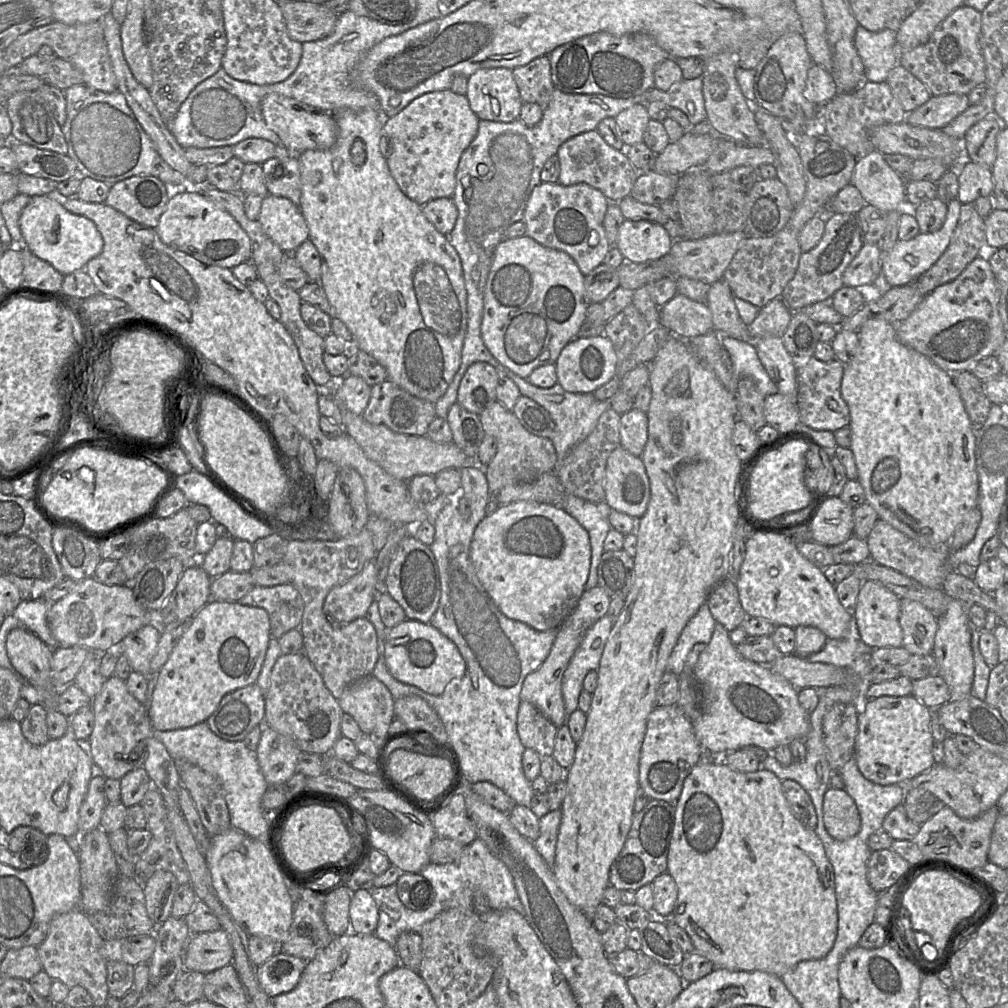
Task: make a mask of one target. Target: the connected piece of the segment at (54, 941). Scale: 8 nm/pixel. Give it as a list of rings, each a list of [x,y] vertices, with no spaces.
[[[73,909],[52,919],[45,940],[37,947],[42,970],[52,980],[59,980],[69,988],[80,985],[92,997],[94,1006],[104,1006],[109,997],[106,960],[100,954],[104,939],[81,909]]]

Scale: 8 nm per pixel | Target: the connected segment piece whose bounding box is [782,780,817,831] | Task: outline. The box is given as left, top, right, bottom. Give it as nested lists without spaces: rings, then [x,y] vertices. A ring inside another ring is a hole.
[[[782,780],[782,789],[792,815],[803,827],[815,831],[816,810],[806,790],[794,780]]]

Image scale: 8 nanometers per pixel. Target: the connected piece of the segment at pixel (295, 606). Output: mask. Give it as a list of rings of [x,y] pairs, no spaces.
[[[292,584],[270,587],[254,586],[238,603],[260,607],[267,611],[271,638],[279,639],[286,632],[300,628],[304,602]]]

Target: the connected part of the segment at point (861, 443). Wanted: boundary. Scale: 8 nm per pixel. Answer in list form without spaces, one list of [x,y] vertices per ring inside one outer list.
[[[869,319],[862,325],[858,336],[858,351],[854,358],[845,364],[841,383],[841,395],[850,409],[851,421],[849,427],[852,432],[850,449],[855,456],[858,481],[864,488],[866,502],[876,510],[879,519],[888,522],[923,547],[931,547],[939,543],[949,543],[965,515],[973,508],[978,507],[979,495],[979,477],[976,464],[976,435],[973,431],[960,391],[953,381],[953,375],[940,368],[924,354],[903,344],[897,336],[897,324],[892,324],[882,319]]]

